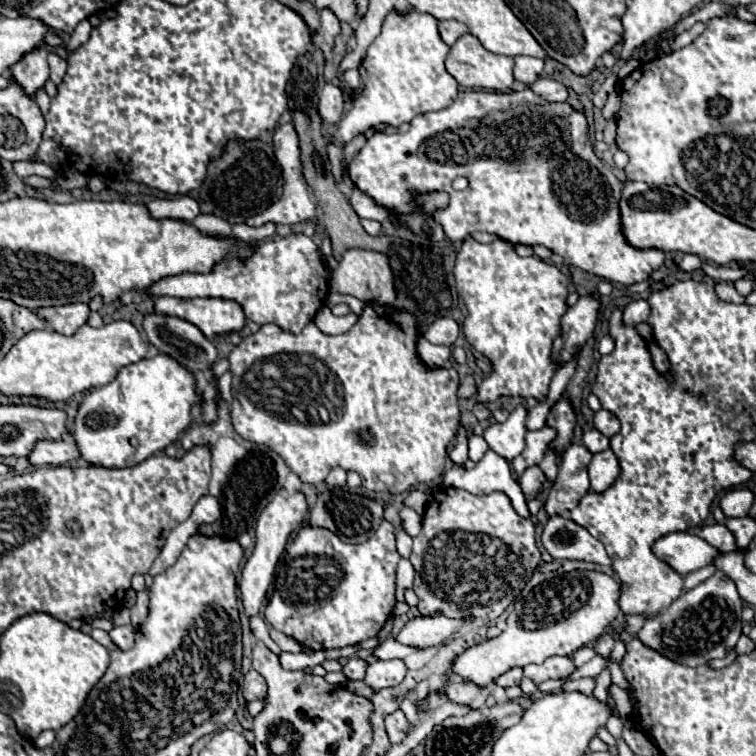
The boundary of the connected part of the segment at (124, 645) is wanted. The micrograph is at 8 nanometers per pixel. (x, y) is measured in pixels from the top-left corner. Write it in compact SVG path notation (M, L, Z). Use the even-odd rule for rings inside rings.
M117 626L109 632L111 640L121 648L121 650L129 650L135 646L135 630L133 626Z

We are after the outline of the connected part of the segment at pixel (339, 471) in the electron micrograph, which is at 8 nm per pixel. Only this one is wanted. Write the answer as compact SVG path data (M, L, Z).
M333 468L333 470L329 472L329 476L327 476L325 482L327 482L329 486L343 486L345 480L347 480L347 472L345 472L343 468Z

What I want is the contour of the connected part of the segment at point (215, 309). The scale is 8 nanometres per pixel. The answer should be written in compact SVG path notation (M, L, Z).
M161 296L155 300L155 312L177 316L195 324L209 340L217 334L239 332L245 326L243 310L231 300Z

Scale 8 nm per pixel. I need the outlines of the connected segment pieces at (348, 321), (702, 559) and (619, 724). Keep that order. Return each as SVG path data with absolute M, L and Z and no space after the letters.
M323 306L313 321L325 334L343 334L357 322L357 314L349 312L345 316L334 317L330 308Z
M673 532L659 538L653 544L653 552L671 568L675 568L681 576L687 576L711 564L719 554L715 546L689 532Z
M611 712L611 716L609 716L609 720L607 720L607 730L609 730L609 734L613 736L613 738L621 738L621 734L623 734L623 720L615 714L615 712Z

